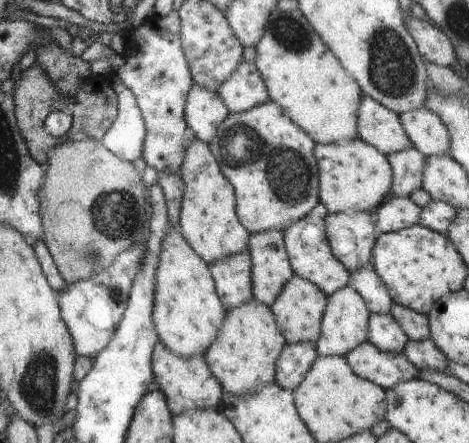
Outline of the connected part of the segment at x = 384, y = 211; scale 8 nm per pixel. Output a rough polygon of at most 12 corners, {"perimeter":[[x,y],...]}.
{"perimeter":[[390,195],[375,211],[377,230],[398,232],[420,225],[410,197]]}

